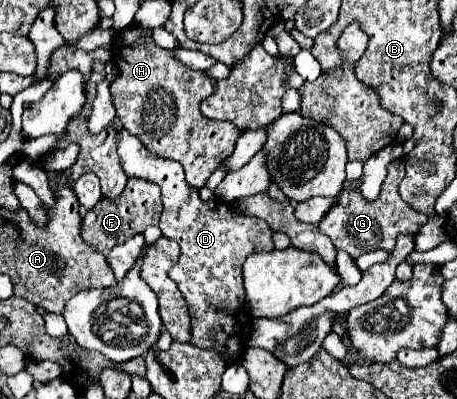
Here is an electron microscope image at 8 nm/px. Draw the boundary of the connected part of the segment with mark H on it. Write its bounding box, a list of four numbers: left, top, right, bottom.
[110,24,240,188]

